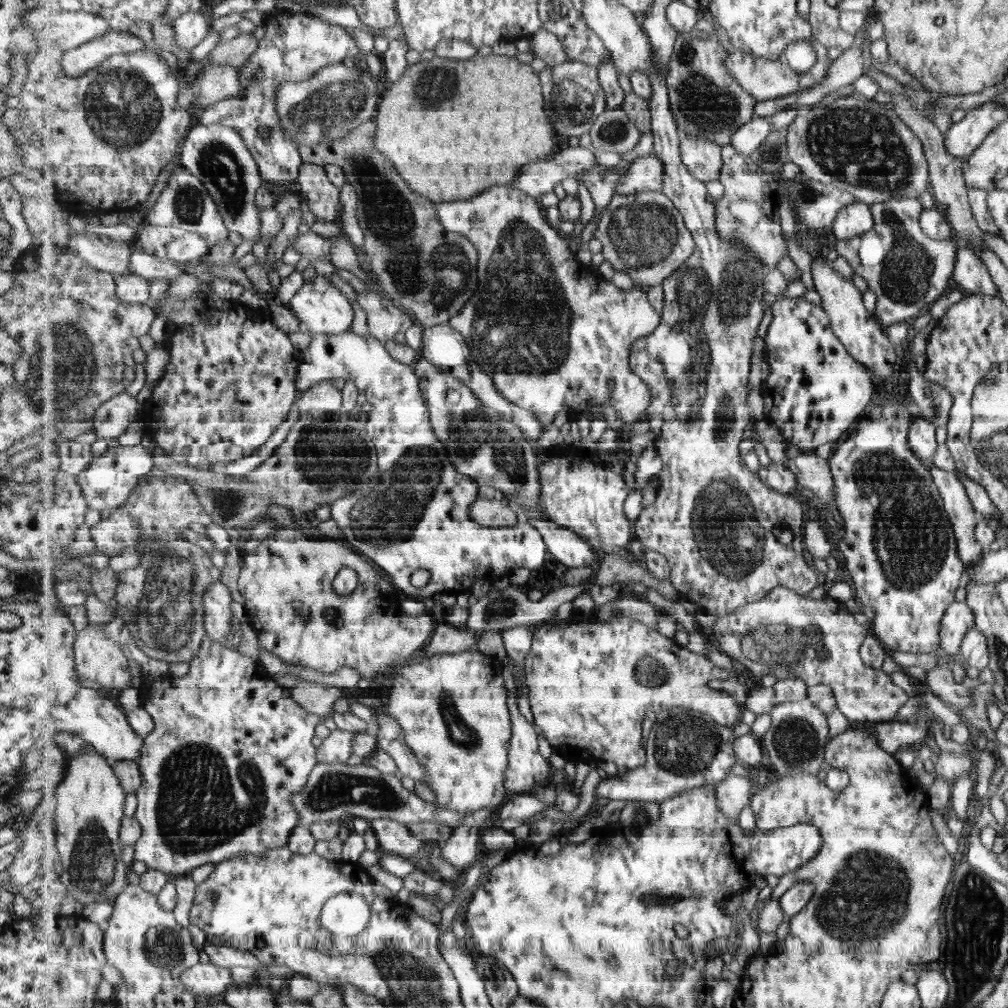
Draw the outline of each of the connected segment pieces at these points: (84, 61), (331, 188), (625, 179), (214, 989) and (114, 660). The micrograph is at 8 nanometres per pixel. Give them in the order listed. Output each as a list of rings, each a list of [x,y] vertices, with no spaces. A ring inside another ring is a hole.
[[[107,31],[105,35],[86,42],[77,48],[62,52],[63,70],[67,76],[78,80],[91,70],[97,70],[106,58],[144,50],[141,38],[128,34]]]
[[[303,163],[297,180],[298,194],[319,222],[338,224],[341,216],[341,189],[331,182],[324,166]]]
[[[653,150],[651,155],[637,157],[629,164],[627,172],[621,176],[621,182],[617,186],[618,194],[631,196],[643,191],[662,191],[663,176],[665,163]]]
[[[201,963],[185,970],[181,974],[181,979],[187,985],[189,992],[199,997],[217,996],[237,987],[231,969],[211,963]]]
[[[81,621],[77,640],[74,644],[75,667],[81,678],[95,681],[105,689],[124,690],[131,687],[131,672],[129,672],[129,659],[113,638],[107,636],[105,624],[93,624]]]

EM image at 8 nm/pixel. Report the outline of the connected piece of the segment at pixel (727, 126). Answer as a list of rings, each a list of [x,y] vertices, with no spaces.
[[[714,30],[706,35],[680,31],[667,76],[670,107],[679,132],[709,138],[721,147],[731,145],[733,134],[754,119],[758,101],[727,69],[725,60],[730,51],[733,48],[725,48]]]

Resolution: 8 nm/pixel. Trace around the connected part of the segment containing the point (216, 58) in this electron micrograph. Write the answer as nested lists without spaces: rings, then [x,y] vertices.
[[[245,34],[229,42],[219,42],[219,45],[210,52],[211,62],[215,65],[231,65],[243,67],[247,60],[251,60],[251,54],[257,52],[258,38]]]

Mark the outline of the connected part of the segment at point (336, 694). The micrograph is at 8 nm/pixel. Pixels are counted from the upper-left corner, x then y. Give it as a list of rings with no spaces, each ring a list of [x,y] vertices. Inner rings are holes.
[[[303,682],[292,690],[292,698],[299,702],[308,712],[325,718],[334,712],[334,705],[342,697],[339,688],[328,688],[317,682]]]

